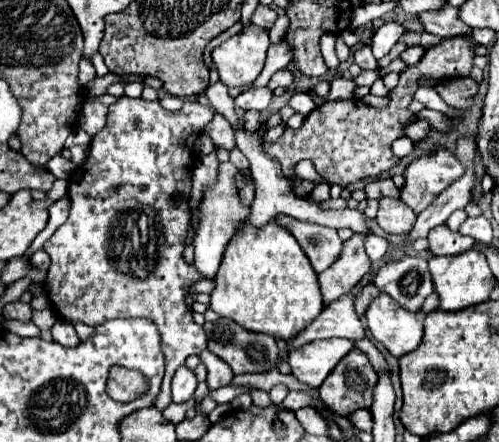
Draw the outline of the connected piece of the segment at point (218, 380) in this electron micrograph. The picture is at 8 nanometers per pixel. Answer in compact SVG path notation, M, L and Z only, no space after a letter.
M208 349L200 353L200 359L202 359L202 363L204 363L206 369L208 369L208 379L206 379L206 383L208 383L210 389L224 387L224 385L228 385L228 383L232 381L232 377L234 377L232 369L230 369L222 359L216 359L216 355L212 355Z

